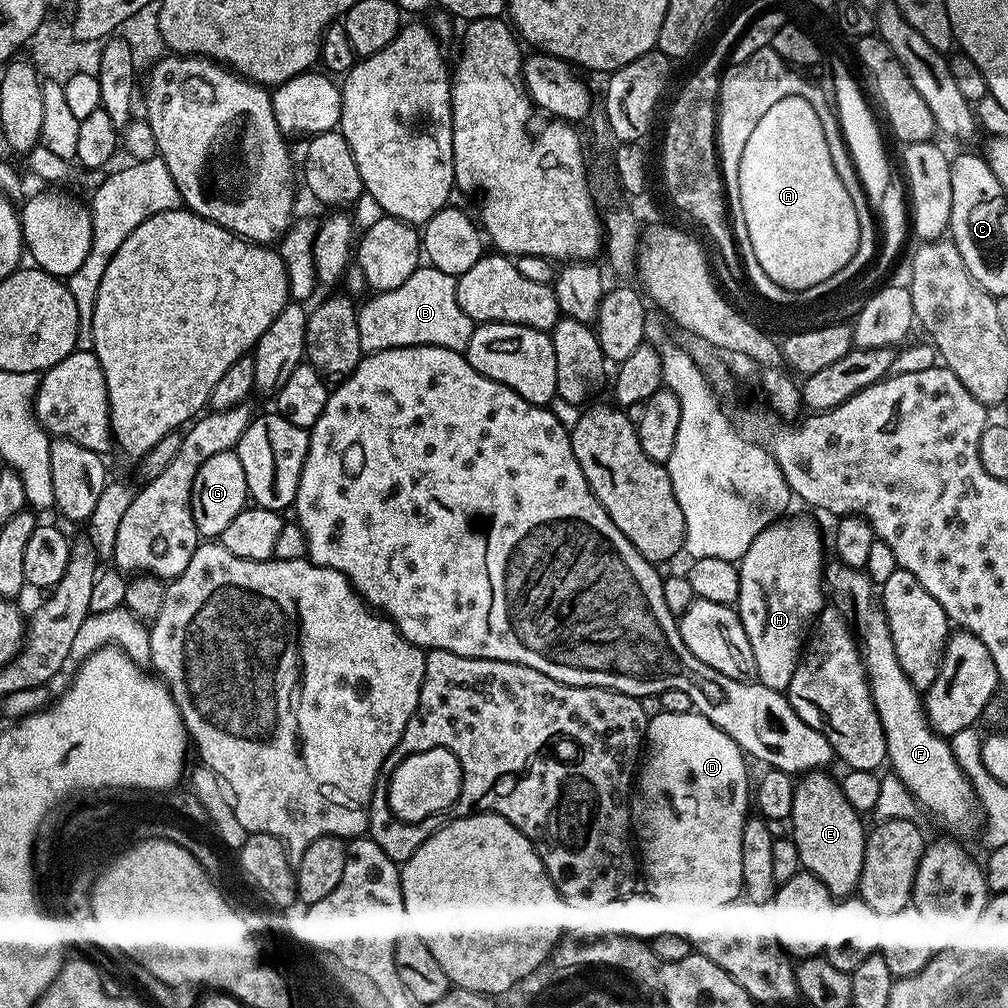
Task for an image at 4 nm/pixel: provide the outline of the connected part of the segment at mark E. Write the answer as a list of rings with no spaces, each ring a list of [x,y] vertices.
[[[824,770],[803,773],[796,780],[790,839],[798,846],[803,871],[812,872],[837,898],[848,898],[860,887],[866,827],[861,813],[850,806],[841,781]]]

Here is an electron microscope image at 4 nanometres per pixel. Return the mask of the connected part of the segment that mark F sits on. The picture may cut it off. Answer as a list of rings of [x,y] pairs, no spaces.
[[[837,566],[829,567],[826,572],[826,580],[840,592],[845,592],[848,596],[856,599],[856,608],[860,611],[860,632],[858,628],[858,640],[862,645],[862,655],[864,657],[864,669],[868,672],[868,684],[872,687],[872,701],[878,710],[878,716],[882,722],[882,728],[886,734],[886,746],[888,747],[887,763],[892,764],[891,771],[901,782],[908,787],[912,796],[928,808],[949,828],[951,835],[956,838],[965,838],[972,831],[979,829],[982,824],[982,813],[978,807],[976,792],[968,780],[968,775],[961,770],[958,762],[952,753],[951,743],[940,733],[932,728],[928,716],[924,712],[924,701],[921,693],[916,691],[915,686],[910,682],[898,664],[898,654],[894,652],[894,638],[890,636],[890,626],[884,613],[884,606],[880,603],[877,589],[874,587],[871,578],[864,570]]]

